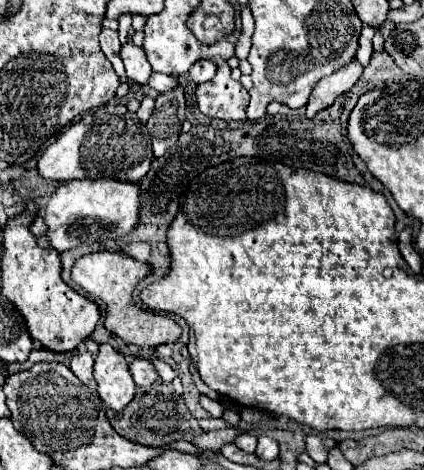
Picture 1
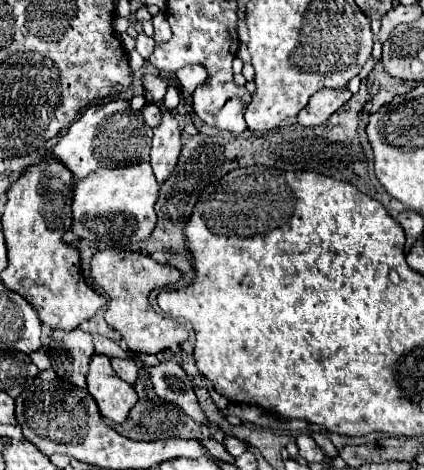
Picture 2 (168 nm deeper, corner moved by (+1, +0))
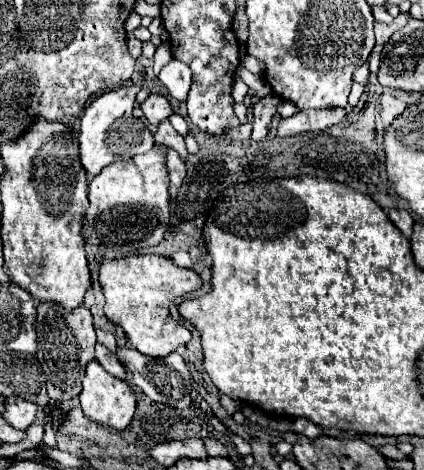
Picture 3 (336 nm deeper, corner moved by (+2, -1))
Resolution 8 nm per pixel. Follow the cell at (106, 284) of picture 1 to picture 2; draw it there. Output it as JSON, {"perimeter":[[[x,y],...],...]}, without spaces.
{"perimeter":[[[105,249],[105,251],[97,251],[91,257],[91,277],[95,287],[103,289],[107,295],[107,313],[105,313],[105,321],[109,327],[117,329],[127,347],[133,353],[159,353],[163,349],[169,349],[171,345],[179,345],[187,339],[187,329],[183,323],[169,319],[157,311],[153,311],[153,307],[149,307],[149,293],[155,287],[163,287],[167,283],[175,283],[181,279],[181,271],[171,267],[171,265],[161,265],[157,261],[153,261],[149,255],[137,253],[137,251],[115,251],[115,249]]]}

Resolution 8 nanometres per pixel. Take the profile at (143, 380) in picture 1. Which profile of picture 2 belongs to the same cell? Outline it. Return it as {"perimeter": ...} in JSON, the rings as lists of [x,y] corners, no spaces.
{"perimeter":[[[111,359],[111,367],[115,369],[115,373],[127,381],[127,383],[135,383],[139,377],[139,367],[135,365],[133,359]]]}

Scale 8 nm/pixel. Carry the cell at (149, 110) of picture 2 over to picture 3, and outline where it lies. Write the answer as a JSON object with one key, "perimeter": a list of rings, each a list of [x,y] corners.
{"perimeter":[[[162,120],[158,124],[158,130],[156,130],[154,140],[156,140],[156,144],[162,144],[162,146],[168,146],[168,148],[176,150],[180,158],[188,160],[188,152],[186,152],[186,146],[184,146],[184,138],[172,128],[172,124],[168,120]]]}

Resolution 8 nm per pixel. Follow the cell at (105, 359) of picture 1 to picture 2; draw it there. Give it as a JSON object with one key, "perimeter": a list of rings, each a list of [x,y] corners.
{"perimeter":[[[93,355],[91,363],[89,363],[89,375],[87,375],[87,391],[89,395],[97,401],[97,407],[101,411],[101,415],[113,423],[123,423],[127,419],[129,409],[137,403],[137,393],[133,389],[133,385],[125,383],[111,367],[109,357],[105,355]]]}

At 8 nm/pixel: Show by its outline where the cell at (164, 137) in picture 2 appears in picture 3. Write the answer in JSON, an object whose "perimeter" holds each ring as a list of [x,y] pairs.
{"perimeter":[[[164,148],[166,150],[166,158],[168,158],[168,172],[170,172],[170,192],[172,194],[176,194],[178,192],[178,188],[180,188],[180,184],[182,184],[182,180],[184,180],[184,176],[186,176],[186,166],[184,166],[184,162],[176,156],[176,152],[172,150],[172,148]]]}

